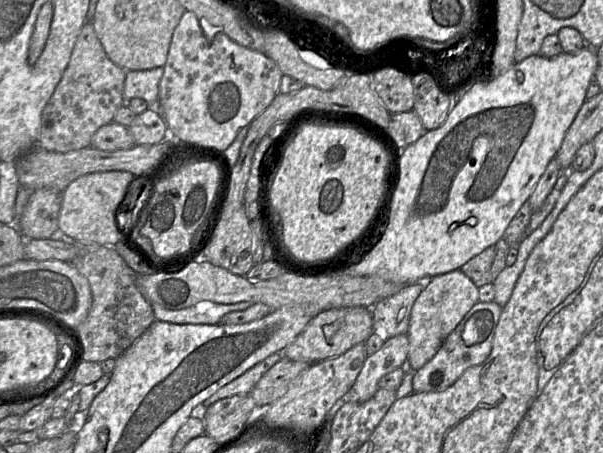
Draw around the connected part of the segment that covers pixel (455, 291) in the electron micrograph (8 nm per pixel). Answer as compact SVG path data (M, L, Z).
M460 269L428 279L424 283L424 289L413 305L407 333L409 340L408 365L412 371L419 370L435 356L448 335L478 302L479 288Z

